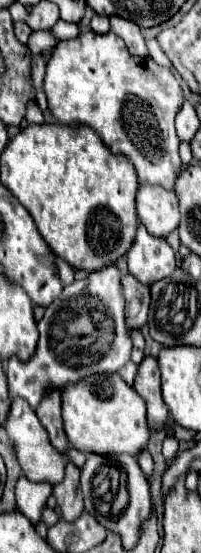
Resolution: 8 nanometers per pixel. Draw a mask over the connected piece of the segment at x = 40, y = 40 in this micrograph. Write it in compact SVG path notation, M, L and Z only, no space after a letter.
M43 30L41 32L33 32L31 38L29 38L29 50L31 50L31 54L39 54L39 52L47 54L47 52L53 50L55 44L57 44L57 40L53 38L53 34L49 30L45 30L45 32Z

